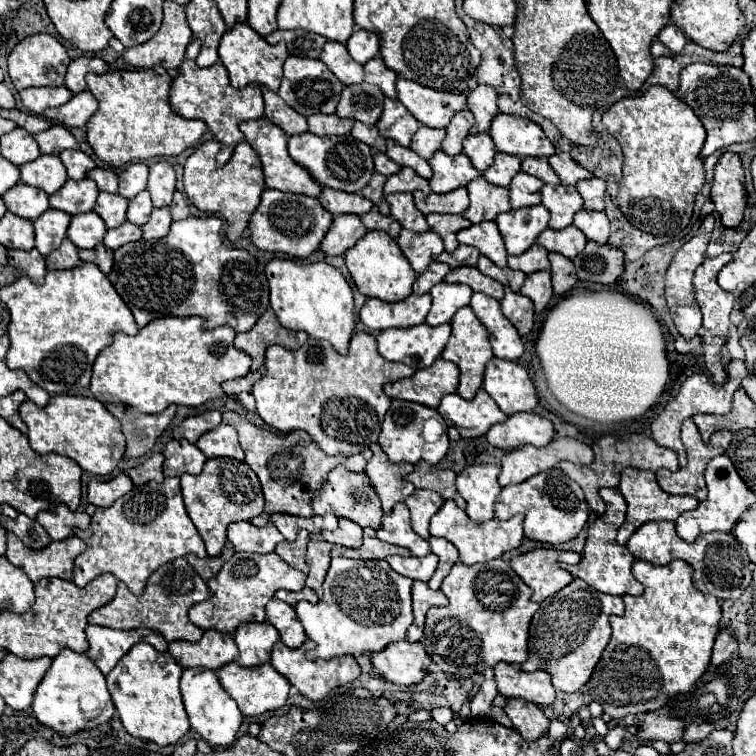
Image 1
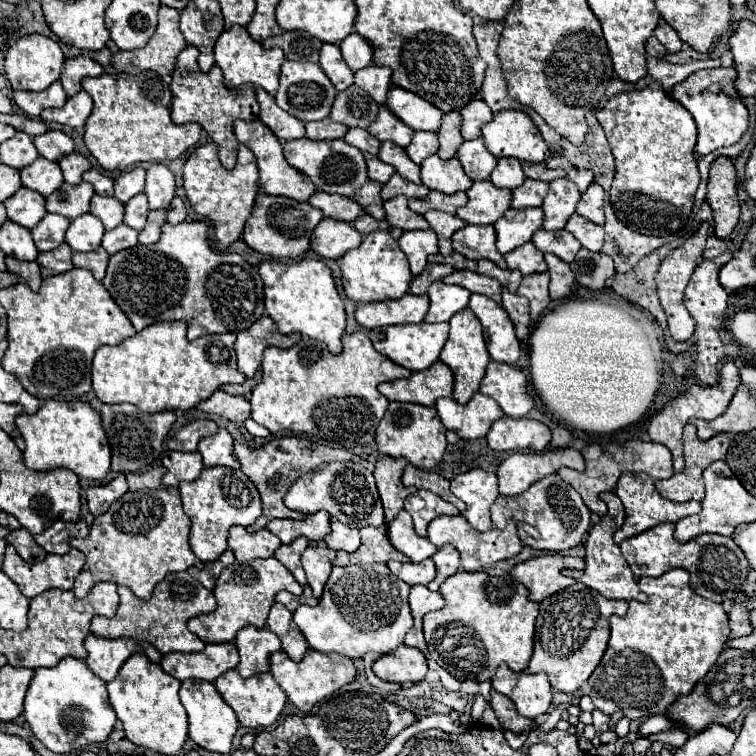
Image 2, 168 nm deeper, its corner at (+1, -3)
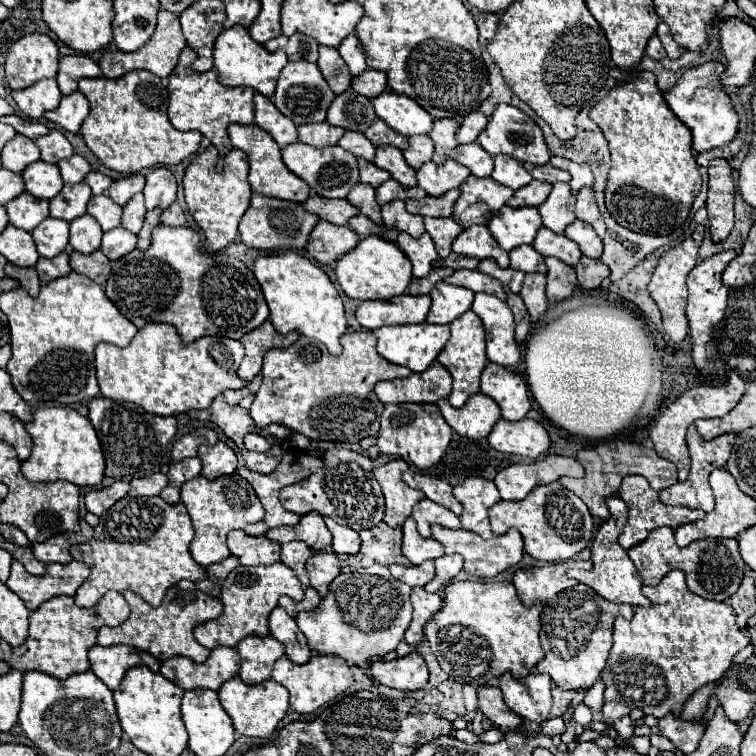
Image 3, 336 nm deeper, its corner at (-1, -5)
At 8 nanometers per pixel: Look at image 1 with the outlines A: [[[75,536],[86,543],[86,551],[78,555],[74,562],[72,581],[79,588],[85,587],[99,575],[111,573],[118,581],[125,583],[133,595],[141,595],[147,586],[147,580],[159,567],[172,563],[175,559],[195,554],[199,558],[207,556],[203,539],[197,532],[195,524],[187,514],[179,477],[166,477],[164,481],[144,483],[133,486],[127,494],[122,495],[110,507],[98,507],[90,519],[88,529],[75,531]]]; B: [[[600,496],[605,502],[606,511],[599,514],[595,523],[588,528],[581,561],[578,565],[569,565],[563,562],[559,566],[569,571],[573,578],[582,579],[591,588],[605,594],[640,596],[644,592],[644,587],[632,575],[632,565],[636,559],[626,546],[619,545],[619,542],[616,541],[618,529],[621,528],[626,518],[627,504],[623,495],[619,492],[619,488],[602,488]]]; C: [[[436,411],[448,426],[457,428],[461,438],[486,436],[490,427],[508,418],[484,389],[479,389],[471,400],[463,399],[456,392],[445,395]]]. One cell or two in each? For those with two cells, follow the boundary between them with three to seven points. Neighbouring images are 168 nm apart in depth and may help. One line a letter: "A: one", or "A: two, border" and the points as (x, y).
A: one
B: one
C: one

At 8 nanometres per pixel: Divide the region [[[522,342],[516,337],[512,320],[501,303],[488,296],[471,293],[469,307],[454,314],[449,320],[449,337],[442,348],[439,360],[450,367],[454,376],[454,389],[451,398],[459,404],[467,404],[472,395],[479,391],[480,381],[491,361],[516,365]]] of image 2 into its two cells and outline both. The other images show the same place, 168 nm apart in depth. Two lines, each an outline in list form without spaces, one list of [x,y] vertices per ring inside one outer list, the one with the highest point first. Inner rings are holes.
[[[471,293],[469,307],[482,323],[491,361],[508,365],[518,364],[516,360],[523,344],[516,337],[513,322],[501,303],[491,300],[488,296]]]
[[[470,307],[454,314],[449,320],[449,337],[442,348],[439,360],[453,372],[455,382],[451,398],[459,404],[467,404],[472,395],[479,391],[480,381],[485,374],[487,364],[491,362],[482,323],[477,320],[477,316]]]

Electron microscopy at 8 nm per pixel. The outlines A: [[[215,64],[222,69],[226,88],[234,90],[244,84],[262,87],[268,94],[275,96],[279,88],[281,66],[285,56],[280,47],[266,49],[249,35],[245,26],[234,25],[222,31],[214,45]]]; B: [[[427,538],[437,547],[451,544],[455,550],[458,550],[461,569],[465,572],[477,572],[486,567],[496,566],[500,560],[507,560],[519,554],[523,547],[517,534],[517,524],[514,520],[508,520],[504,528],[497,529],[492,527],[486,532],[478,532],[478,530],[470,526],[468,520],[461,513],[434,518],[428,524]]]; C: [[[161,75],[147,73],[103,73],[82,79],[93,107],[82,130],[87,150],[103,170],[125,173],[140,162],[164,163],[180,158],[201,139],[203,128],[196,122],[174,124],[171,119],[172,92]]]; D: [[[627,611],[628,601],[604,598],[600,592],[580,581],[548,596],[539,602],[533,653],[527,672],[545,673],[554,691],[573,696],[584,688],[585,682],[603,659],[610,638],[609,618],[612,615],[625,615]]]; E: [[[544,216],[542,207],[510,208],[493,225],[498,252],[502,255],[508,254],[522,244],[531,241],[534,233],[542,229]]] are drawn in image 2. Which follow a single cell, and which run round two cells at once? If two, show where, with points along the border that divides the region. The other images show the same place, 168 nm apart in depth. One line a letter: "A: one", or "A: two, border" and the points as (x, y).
A: one
B: one
C: one
D: one
E: one

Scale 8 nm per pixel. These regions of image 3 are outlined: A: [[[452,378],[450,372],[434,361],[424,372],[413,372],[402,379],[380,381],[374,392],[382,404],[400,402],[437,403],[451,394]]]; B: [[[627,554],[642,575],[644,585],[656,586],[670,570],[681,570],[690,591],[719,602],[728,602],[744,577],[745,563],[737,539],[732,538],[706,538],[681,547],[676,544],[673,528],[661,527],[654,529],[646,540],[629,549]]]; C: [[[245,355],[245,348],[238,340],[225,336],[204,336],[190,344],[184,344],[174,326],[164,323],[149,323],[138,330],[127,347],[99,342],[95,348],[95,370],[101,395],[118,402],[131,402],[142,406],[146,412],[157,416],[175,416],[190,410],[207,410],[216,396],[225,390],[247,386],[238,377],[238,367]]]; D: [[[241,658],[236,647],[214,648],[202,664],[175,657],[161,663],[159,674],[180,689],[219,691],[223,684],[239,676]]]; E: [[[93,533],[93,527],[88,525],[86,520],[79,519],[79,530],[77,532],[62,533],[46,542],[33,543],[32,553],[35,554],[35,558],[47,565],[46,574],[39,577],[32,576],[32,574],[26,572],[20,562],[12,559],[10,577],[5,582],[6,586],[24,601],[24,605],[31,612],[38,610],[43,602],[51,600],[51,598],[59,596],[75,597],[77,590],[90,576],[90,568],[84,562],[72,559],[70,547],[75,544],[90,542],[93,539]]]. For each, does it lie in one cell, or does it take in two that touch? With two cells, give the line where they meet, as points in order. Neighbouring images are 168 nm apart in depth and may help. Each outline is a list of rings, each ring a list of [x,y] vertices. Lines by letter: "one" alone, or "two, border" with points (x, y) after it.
A: one
B: one
C: one
D: one
E: two, border (73, 559), (68, 563), (52, 562), (47, 565)

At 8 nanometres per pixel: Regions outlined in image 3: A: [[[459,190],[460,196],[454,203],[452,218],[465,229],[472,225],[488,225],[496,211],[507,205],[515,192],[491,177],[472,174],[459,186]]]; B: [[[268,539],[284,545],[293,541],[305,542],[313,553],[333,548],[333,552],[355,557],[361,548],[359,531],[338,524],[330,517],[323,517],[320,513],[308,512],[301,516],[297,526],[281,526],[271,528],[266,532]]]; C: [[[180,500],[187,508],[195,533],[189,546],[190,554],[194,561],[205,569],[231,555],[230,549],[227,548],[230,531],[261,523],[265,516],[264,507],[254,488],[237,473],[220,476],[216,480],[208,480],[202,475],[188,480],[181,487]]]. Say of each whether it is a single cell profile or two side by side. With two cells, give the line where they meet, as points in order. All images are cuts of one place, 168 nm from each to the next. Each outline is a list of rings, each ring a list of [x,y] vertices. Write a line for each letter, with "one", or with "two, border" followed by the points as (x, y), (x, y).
A: one
B: two, border (324, 517), (323, 522), (332, 538), (331, 545)
C: one

